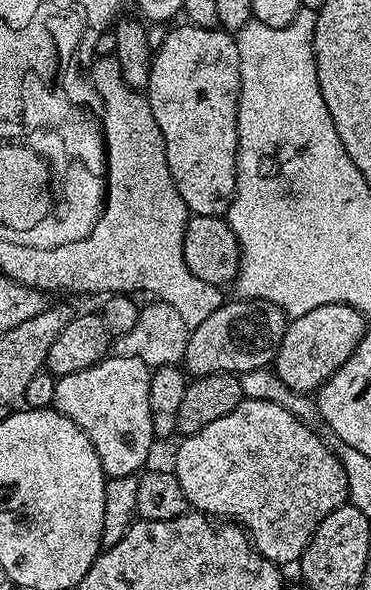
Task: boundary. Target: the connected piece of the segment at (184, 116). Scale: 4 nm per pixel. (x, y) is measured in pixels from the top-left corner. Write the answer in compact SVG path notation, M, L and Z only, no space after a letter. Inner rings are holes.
M181 23L177 29L169 28L166 43L155 50L146 96L150 111L154 119L158 119L158 127L164 136L166 163L170 167L174 187L178 187L178 195L182 195L189 214L224 217L236 194L236 116L240 98L240 60L235 36L219 27L207 29L187 23Z

